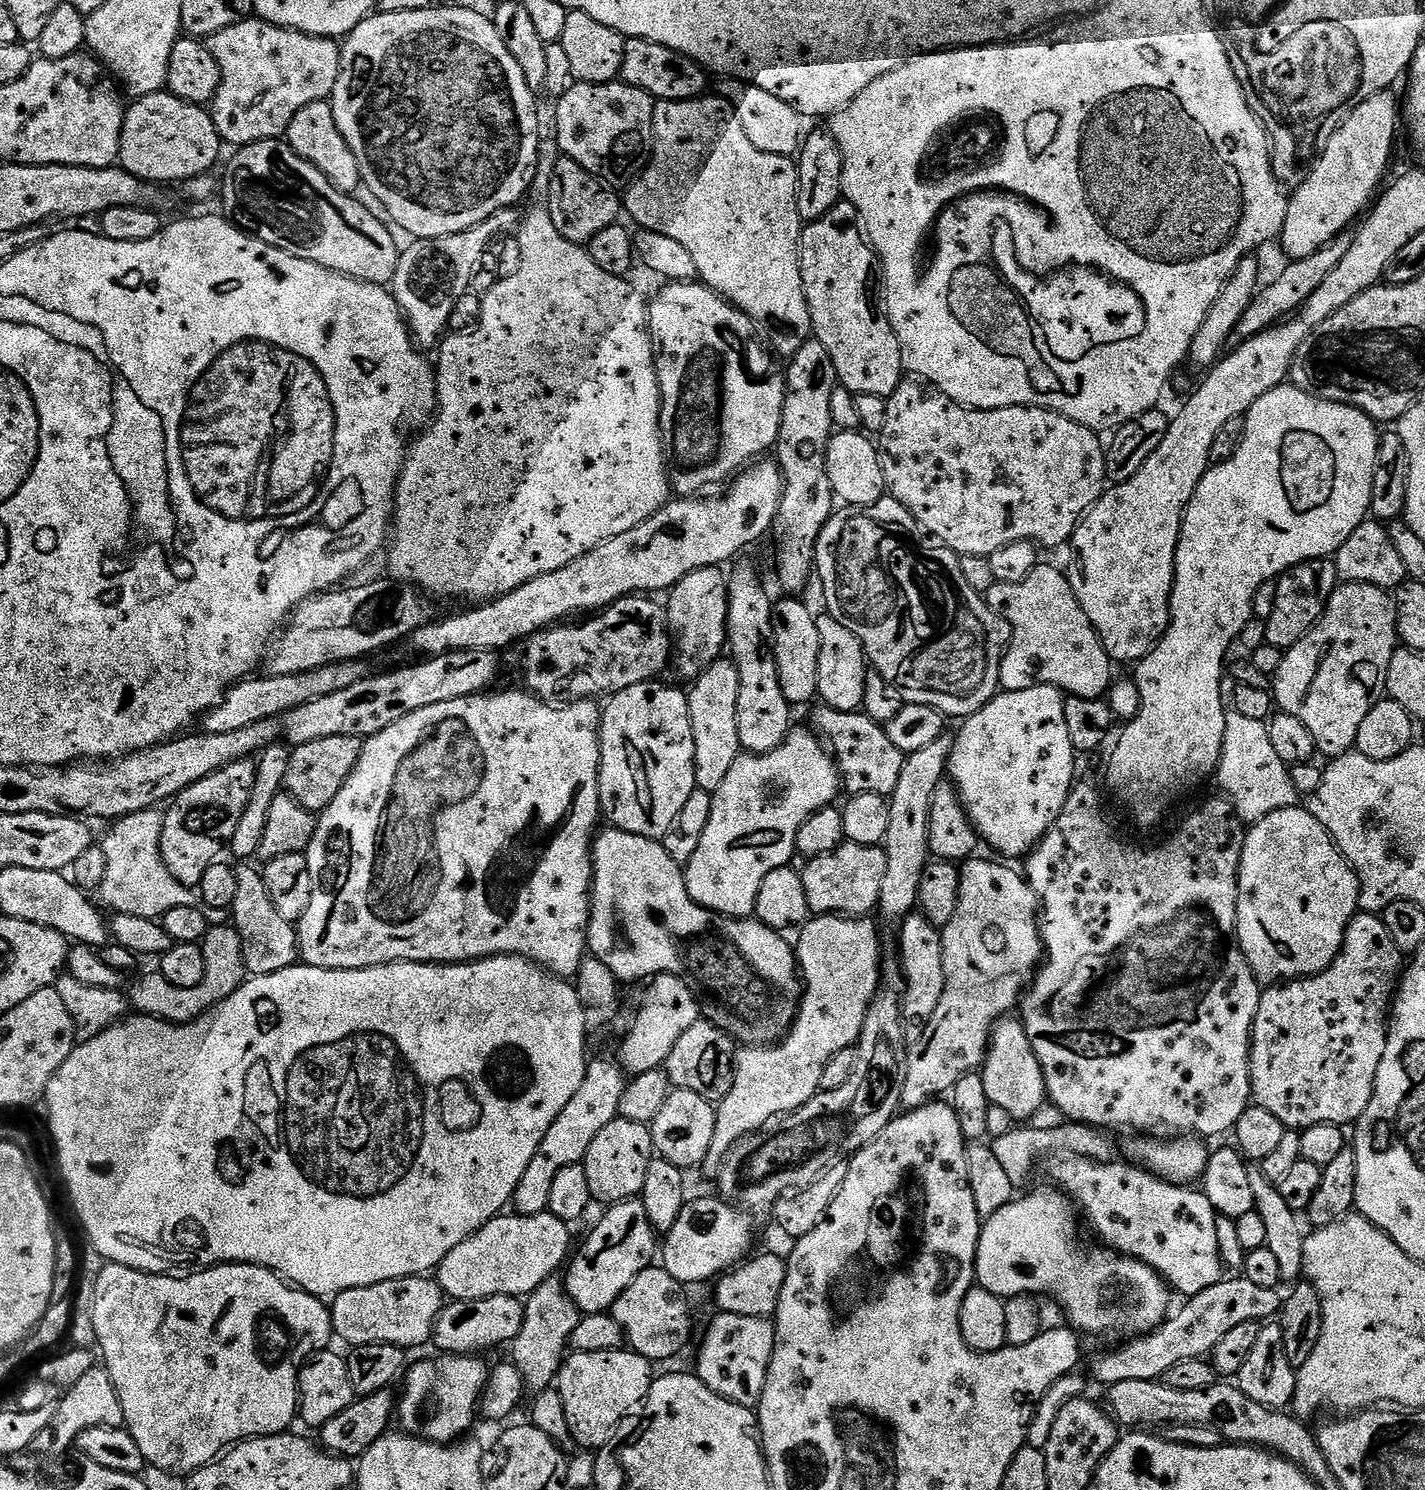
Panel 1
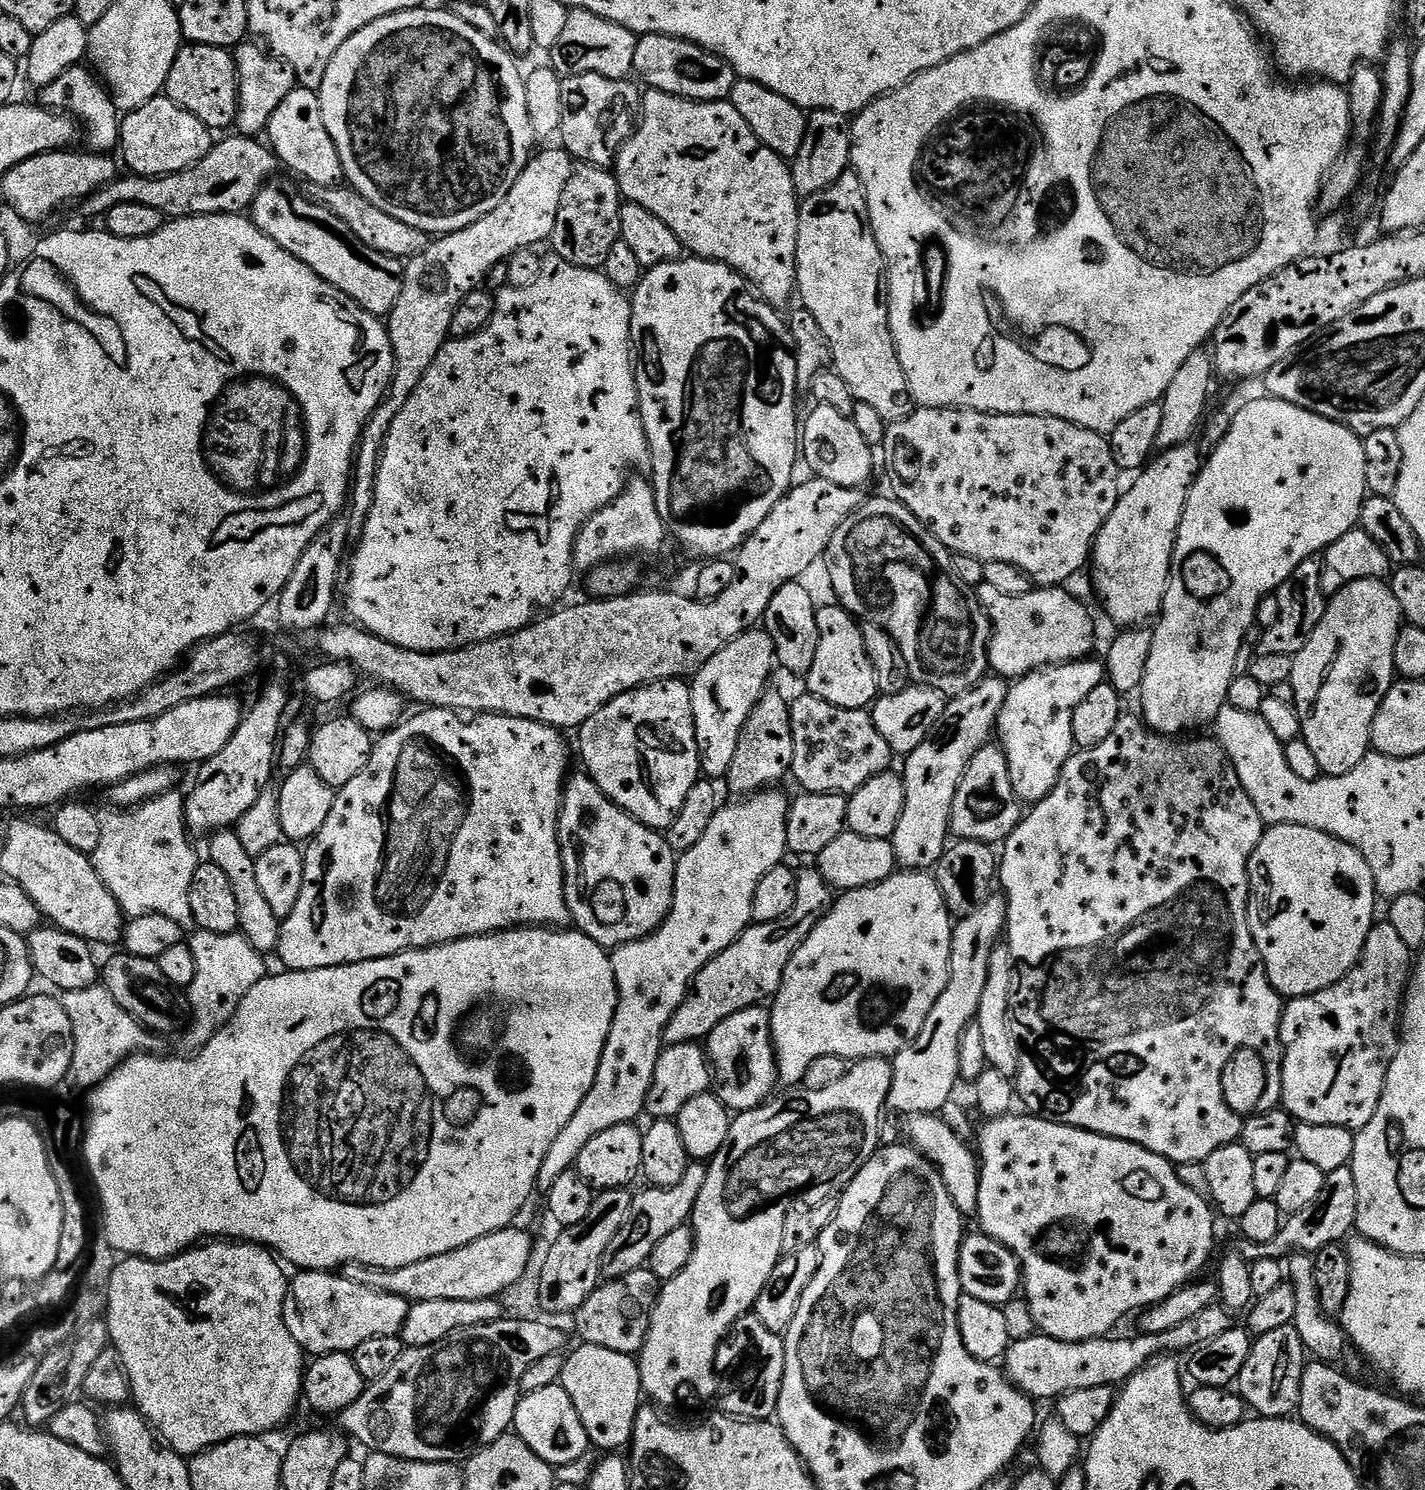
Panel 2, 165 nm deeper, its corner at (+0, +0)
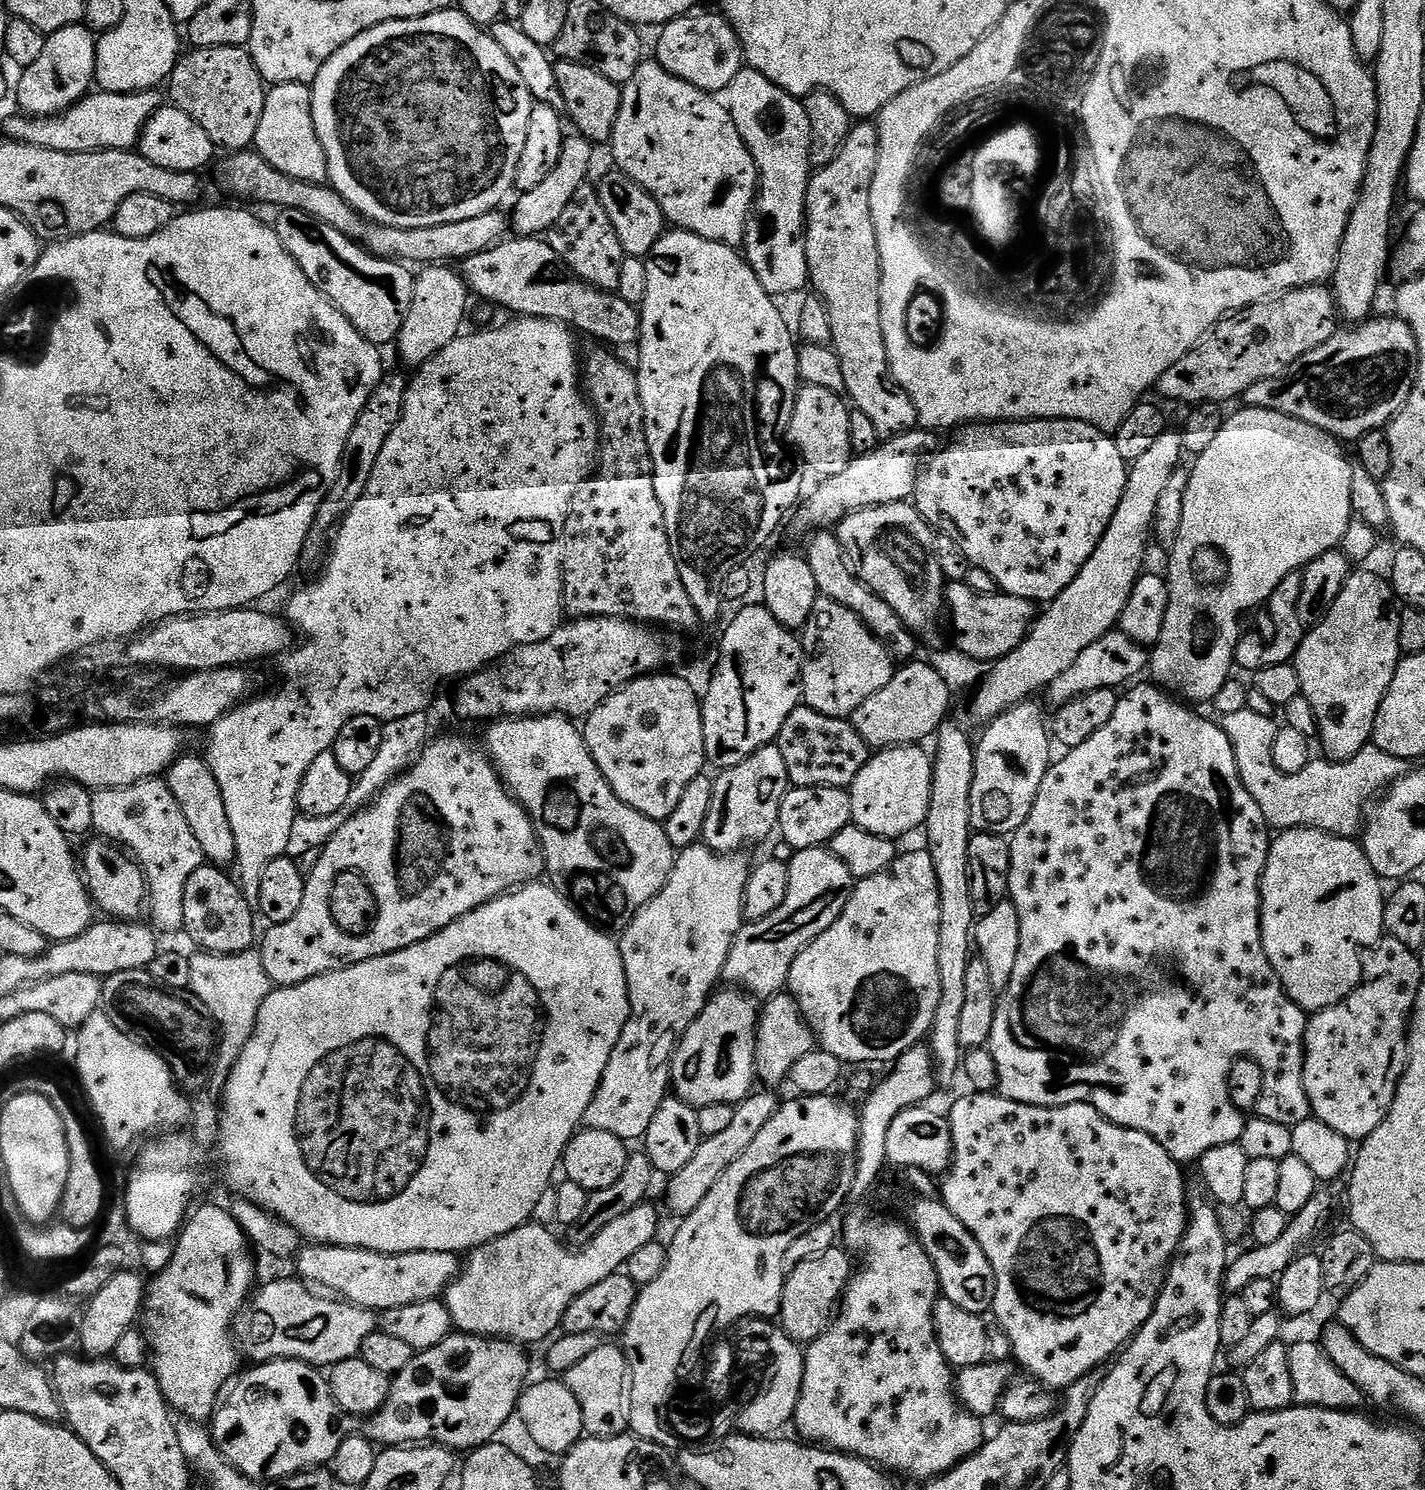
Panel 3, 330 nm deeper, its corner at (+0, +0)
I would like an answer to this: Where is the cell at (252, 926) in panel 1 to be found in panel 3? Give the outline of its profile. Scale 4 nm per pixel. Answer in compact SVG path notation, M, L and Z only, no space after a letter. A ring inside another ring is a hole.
M181 755L166 773L170 794L174 794L186 823L190 826L190 831L198 841L198 846L202 846L205 861L212 866L235 865L234 829L230 826L230 818L226 815L226 802L222 802L222 790L218 790L218 778L214 778L203 755L188 755Z

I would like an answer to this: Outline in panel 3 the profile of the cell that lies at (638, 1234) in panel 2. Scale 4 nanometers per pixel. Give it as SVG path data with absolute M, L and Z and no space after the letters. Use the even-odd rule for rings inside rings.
M772 1090L753 1091L741 1104L735 1105L734 1118L725 1131L701 1139L694 1158L690 1158L690 1162L686 1162L686 1166L667 1181L670 1211L687 1214L698 1210L698 1202L702 1202L702 1198L706 1198L706 1194L714 1190L714 1182L718 1182L718 1178L722 1178L722 1174L730 1170L730 1166L734 1166L734 1162L738 1162L742 1154L746 1154L750 1142L754 1142L756 1135L762 1131L762 1126L766 1126L766 1122L774 1118L778 1107L776 1095Z

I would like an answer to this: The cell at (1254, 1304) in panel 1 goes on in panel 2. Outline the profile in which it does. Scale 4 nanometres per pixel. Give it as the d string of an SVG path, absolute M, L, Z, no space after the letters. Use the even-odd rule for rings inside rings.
M1214 1303L1206 1310L1202 1310L1202 1314L1194 1314L1194 1318L1182 1322L1182 1326L1174 1326L1174 1330L1166 1330L1162 1334L1136 1334L1133 1340L1101 1338L1074 1344L1055 1340L1043 1334L1024 1336L1021 1340L1019 1337L1013 1339L1012 1343L1008 1345L1008 1350L1002 1357L1002 1371L1019 1392L1025 1392L1027 1396L1032 1397L1033 1401L1049 1400L1049 1402L1055 1402L1074 1390L1091 1390L1093 1386L1123 1386L1135 1372L1140 1372L1147 1364L1151 1364L1153 1360L1163 1357L1165 1354L1176 1354L1172 1352L1188 1354L1199 1348L1201 1344L1214 1342L1214 1338L1226 1334L1226 1330L1233 1327L1234 1320L1231 1318L1233 1319L1229 1309L1219 1303Z

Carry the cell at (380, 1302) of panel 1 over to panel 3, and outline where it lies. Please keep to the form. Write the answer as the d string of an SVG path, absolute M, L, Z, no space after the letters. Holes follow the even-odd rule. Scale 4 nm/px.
M299 1278L272 1280L260 1293L258 1292L247 1301L238 1320L238 1348L243 1355L245 1352L252 1362L301 1360L321 1370L328 1370L343 1360L359 1357L362 1342L366 1342L370 1334L378 1331L378 1316L371 1308L359 1308L356 1304L349 1304L343 1299L317 1294Z

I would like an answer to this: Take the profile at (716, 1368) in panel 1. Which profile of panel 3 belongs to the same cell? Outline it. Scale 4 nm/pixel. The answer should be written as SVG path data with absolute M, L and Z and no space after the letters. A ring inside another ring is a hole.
M782 1330L768 1333L767 1351L772 1351L772 1365L768 1368L768 1377L764 1385L756 1392L756 1397L734 1416L734 1424L745 1436L763 1436L776 1438L781 1435L784 1427L793 1423L798 1398L802 1394L802 1378L804 1377L804 1352L801 1345Z

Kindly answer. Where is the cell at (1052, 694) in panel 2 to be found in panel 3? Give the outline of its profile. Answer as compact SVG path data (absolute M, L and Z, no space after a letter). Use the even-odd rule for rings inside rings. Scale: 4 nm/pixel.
M1113 630L1107 632L1098 642L1094 642L1094 646L1086 646L1086 650L1082 650L1082 654L1078 654L1078 662L1074 662L1074 666L1070 666L1070 670L1066 670L1066 674L1062 674L1052 683L1047 689L1046 696L1049 696L1056 706L1063 706L1075 700L1077 696L1099 688L1120 690L1131 685L1137 679L1135 676L1143 668L1145 671L1149 664L1150 656L1143 645L1135 644L1124 632Z

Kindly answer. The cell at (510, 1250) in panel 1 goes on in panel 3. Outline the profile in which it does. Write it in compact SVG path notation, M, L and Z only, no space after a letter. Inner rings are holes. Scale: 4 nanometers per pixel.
M333 1244L305 1247L299 1253L299 1260L299 1279L311 1282L325 1293L335 1294L349 1304L371 1308L377 1314L398 1306L414 1306L414 1302L441 1299L462 1267L455 1252L407 1252L387 1256L381 1252L339 1248Z

